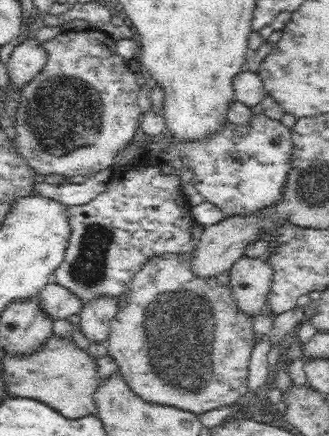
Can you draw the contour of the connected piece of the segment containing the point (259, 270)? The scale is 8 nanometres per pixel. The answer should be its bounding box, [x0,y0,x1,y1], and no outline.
[229,255,272,318]

